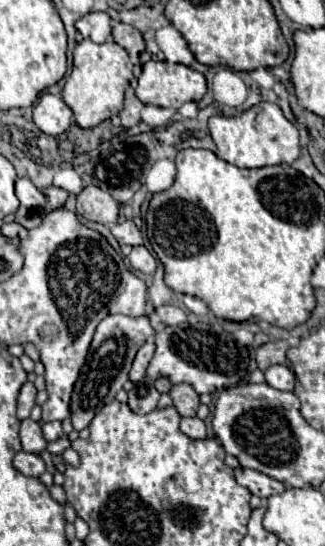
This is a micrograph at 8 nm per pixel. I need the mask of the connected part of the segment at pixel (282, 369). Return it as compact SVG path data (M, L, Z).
M271 365L265 371L265 381L279 391L293 391L295 387L295 375L287 365Z

